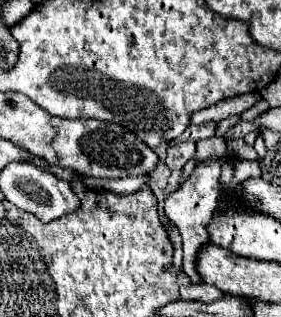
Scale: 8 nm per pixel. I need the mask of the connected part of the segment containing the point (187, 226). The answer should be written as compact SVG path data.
M207 158L199 162L191 176L181 184L179 190L173 190L165 198L165 214L175 224L183 238L183 272L191 278L191 284L203 284L201 276L197 274L197 254L209 244L207 226L213 218L213 210L217 208L217 194L219 194L219 176L221 176L221 162L223 158Z

